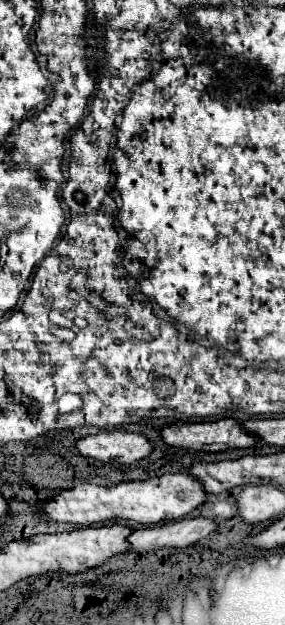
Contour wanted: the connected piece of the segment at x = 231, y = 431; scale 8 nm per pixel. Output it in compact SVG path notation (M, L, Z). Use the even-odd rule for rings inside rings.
M219 419L213 423L183 423L165 425L161 429L161 439L165 445L193 449L193 451L227 451L227 449L247 449L257 439L249 435L239 421Z

